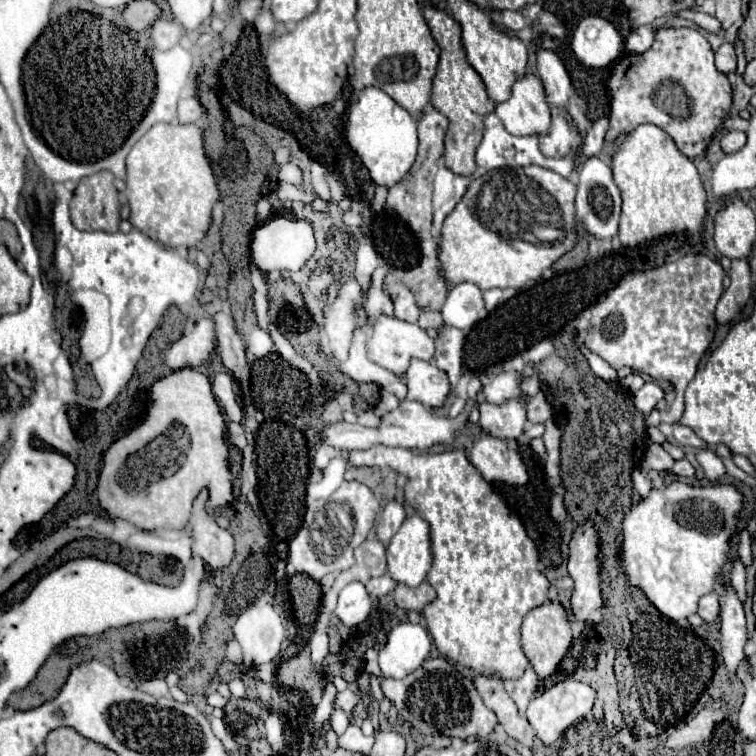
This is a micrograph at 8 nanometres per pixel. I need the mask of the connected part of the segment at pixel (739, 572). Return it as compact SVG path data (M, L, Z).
M736 560L734 568L732 568L732 586L736 590L736 596L744 604L746 602L746 572L744 572L744 566L740 560Z

